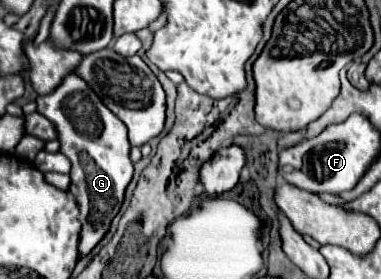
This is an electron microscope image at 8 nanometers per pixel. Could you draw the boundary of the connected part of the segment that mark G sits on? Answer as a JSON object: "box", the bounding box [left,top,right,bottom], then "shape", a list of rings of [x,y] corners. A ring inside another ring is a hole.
{"box":[37,72,133,254],"shape":[[[71,72],[63,82],[45,96],[37,98],[37,112],[49,118],[57,128],[61,152],[71,160],[69,192],[77,198],[81,208],[81,238],[79,254],[87,254],[105,236],[113,216],[119,212],[127,184],[133,178],[133,164],[129,160],[127,128],[113,112],[95,96],[87,82]],[[85,154],[85,156],[83,156]]]}

